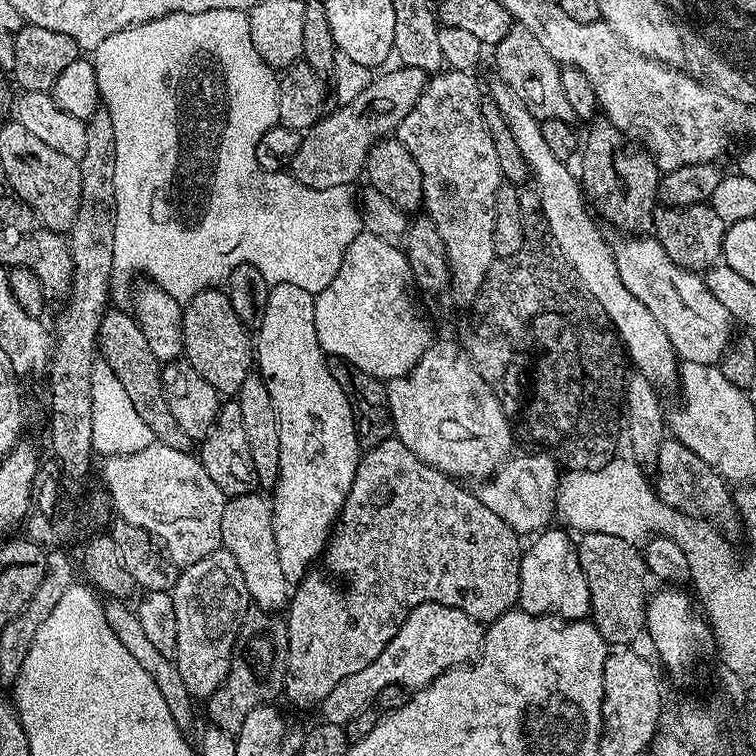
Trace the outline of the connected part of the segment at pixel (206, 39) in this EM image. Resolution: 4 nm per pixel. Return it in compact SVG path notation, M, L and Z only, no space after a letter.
M215 8L214 10L206 10L198 14L186 14L185 12L175 12L169 16L163 16L157 20L151 20L145 24L139 24L133 28L122 30L118 34L110 34L110 38L106 38L106 42L102 42L91 53L90 59L96 77L98 78L98 90L100 91L100 99L103 107L107 108L110 114L110 120L114 122L114 202L116 203L116 221L114 222L114 266L112 267L112 278L115 284L114 292L120 296L124 296L128 292L127 284L131 282L132 276L136 276L139 272L145 272L147 279L151 283L156 284L162 290L166 290L166 294L170 294L170 298L181 302L193 300L197 294L207 288L215 288L223 285L227 281L228 275L238 266L243 264L253 264L258 266L258 270L262 270L262 274L268 279L269 285L274 284L293 284L294 286L302 286L302 290L313 294L326 290L326 286L330 286L330 281L334 279L334 274L338 274L338 266L342 266L342 258L346 254L346 250L350 246L350 242L354 242L356 235L362 231L360 223L360 209L358 207L357 197L351 196L349 189L345 186L334 186L333 188L319 189L318 194L304 194L308 196L296 196L302 192L301 185L296 183L296 177L287 171L266 172L260 167L256 161L256 147L262 138L262 134L266 134L266 130L270 130L278 122L278 72L277 69L271 68L262 58L262 54L258 54L258 50L254 50L254 42L250 38L250 22L248 21L247 11L239 12L238 10L222 10Z

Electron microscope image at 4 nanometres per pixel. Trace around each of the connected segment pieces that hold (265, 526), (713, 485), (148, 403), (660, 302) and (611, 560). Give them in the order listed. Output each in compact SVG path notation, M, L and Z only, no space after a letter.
M259 491L231 497L222 510L222 534L220 543L238 562L242 578L246 582L248 599L263 612L279 613L290 599L290 581L282 574L278 562L278 546L274 546L272 505L267 495Z
M674 438L665 439L656 455L654 467L654 492L660 497L665 508L677 508L679 512L684 512L688 516L707 518L712 522L728 520L734 516L734 496L731 491L728 493L729 485L713 468L706 466L702 458L698 458L694 450L682 446L682 442Z
M131 311L105 312L104 321L100 323L98 348L103 361L118 374L118 382L122 382L122 386L126 389L126 398L134 402L134 410L138 410L138 414L142 414L142 422L150 426L155 443L165 444L174 450L192 452L193 440L188 437L186 430L182 430L182 426L178 426L178 422L174 422L174 414L170 414L168 409L164 385L160 383L162 365L154 358L154 354L150 354L150 346L146 346L146 338Z
M636 234L615 241L614 251L622 284L654 314L666 330L672 349L684 362L716 364L734 339L734 319L726 306L710 292L703 275L687 272L675 264L651 235Z
M586 532L579 539L576 553L590 590L590 623L609 646L635 645L635 640L646 632L650 599L650 573L643 551L622 538L614 538L614 534Z

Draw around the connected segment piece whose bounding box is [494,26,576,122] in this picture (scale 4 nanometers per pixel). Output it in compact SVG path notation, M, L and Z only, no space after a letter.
M512 27L506 38L502 38L502 42L495 45L494 52L496 68L500 71L499 79L506 86L510 86L510 90L514 90L514 94L522 100L526 110L530 110L530 114L534 114L537 120L576 120L574 110L570 110L570 101L562 91L561 65L557 64L554 58L550 58L550 54L546 54L542 42L538 42L538 38L534 38L534 34L530 34L528 28Z

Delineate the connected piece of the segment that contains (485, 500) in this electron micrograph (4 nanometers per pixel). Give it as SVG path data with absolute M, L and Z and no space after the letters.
M535 451L529 456L513 455L505 460L475 489L482 506L494 510L494 514L498 514L498 518L502 518L502 522L510 525L517 534L539 534L545 531L553 523L556 512L556 489L560 487L562 479L561 465L547 452Z

